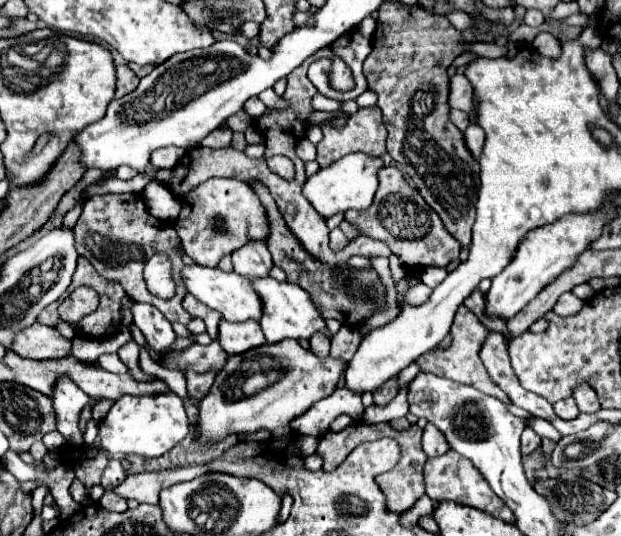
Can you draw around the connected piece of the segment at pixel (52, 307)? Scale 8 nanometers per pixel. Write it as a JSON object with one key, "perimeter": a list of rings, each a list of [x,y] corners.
{"perimeter":[[[58,301],[50,303],[40,315],[38,315],[38,323],[44,323],[44,325],[50,325],[50,327],[56,327],[60,323],[60,315],[58,315]]]}

